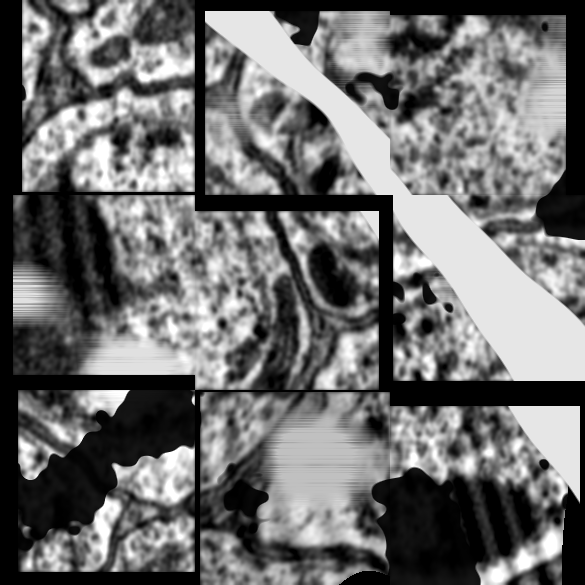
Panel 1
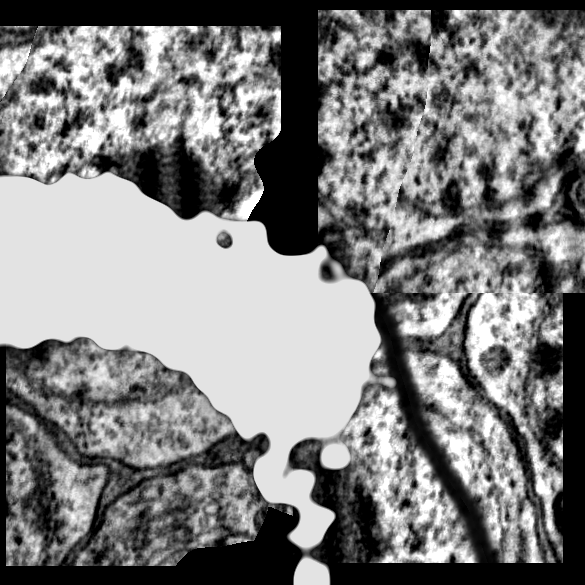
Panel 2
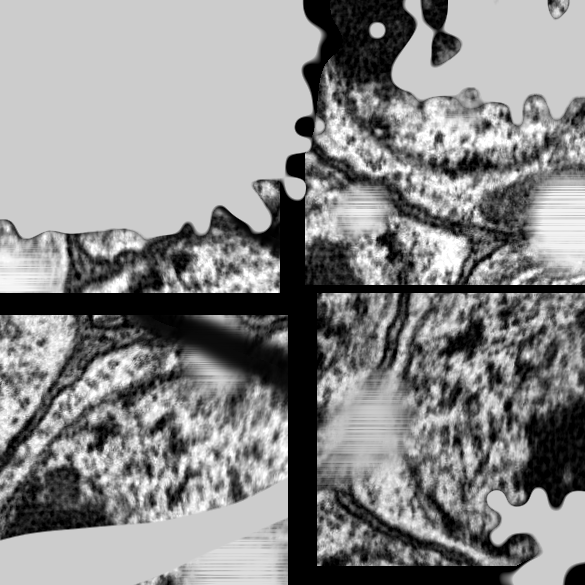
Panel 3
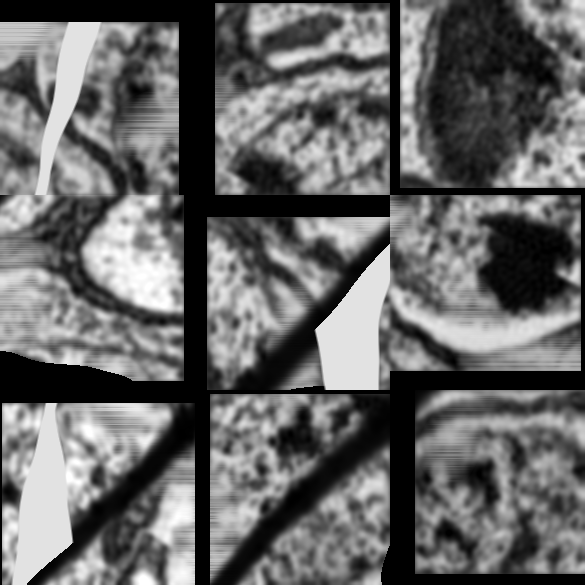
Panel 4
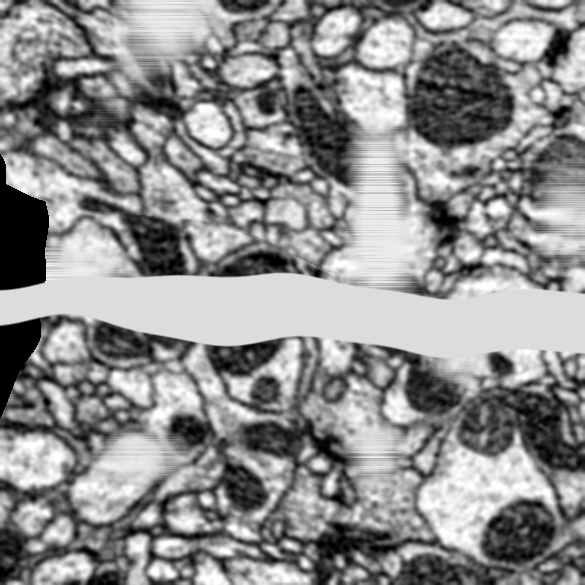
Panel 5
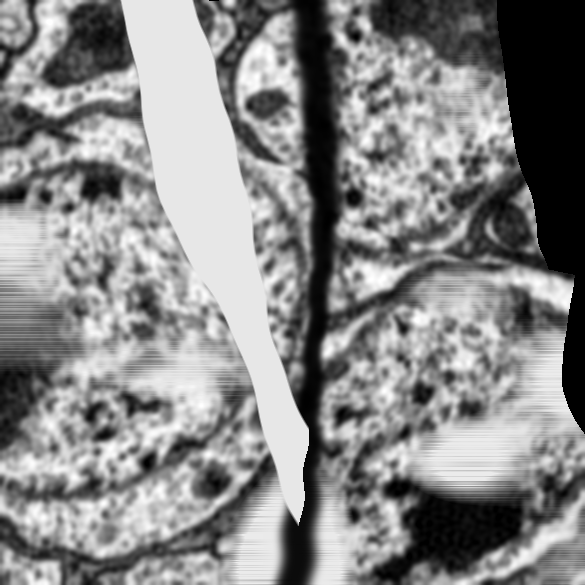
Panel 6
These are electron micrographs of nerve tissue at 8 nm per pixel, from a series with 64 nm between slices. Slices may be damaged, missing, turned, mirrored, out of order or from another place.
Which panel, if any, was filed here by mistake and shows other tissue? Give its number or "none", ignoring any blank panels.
5

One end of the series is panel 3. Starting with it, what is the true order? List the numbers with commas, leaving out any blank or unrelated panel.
3, 6, 2, 1, 4

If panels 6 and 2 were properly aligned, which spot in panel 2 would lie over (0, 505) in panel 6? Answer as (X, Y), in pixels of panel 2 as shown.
(42, 412)

